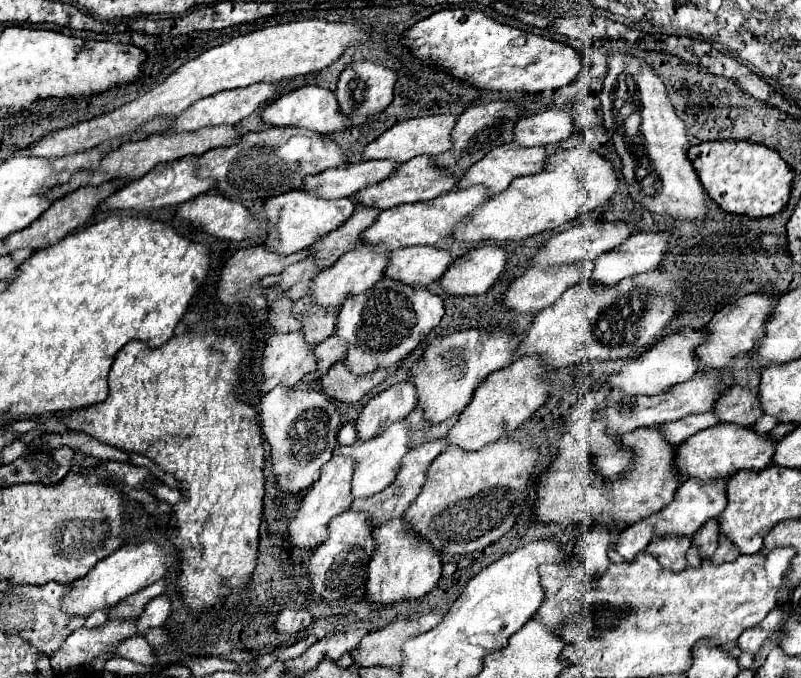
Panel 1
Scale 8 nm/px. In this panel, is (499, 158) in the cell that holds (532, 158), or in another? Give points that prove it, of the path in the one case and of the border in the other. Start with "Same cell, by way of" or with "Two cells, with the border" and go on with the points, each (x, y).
Same cell, by way of (515, 160)

